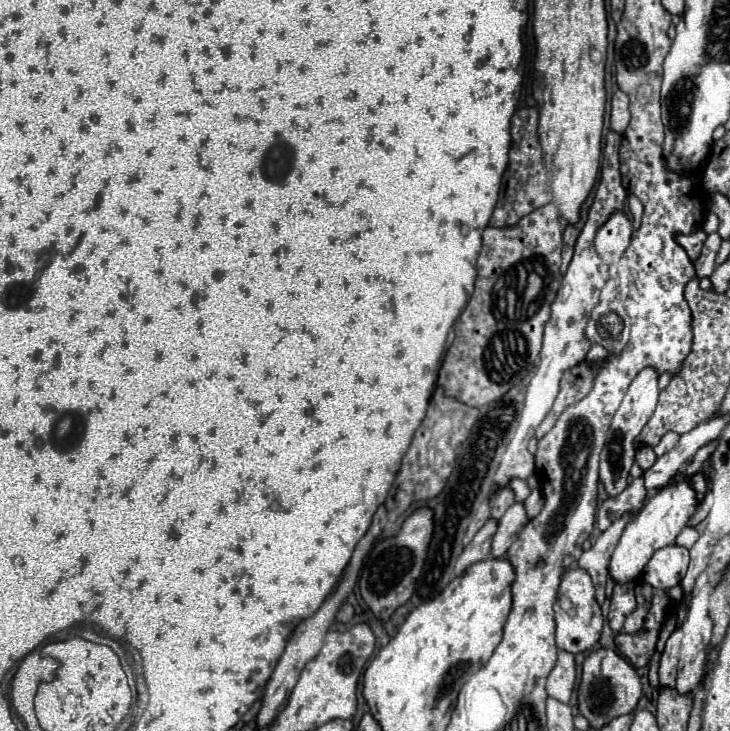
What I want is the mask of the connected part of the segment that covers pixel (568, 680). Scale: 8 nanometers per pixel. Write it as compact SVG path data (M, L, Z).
M559 651L559 659L557 665L553 667L553 671L547 677L547 693L549 697L561 701L561 703L569 703L573 687L575 687L575 661L573 655L567 651Z

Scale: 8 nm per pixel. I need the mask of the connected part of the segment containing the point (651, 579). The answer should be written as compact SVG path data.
M667 545L657 549L649 559L643 579L657 591L669 591L679 585L689 565L689 551L679 545Z

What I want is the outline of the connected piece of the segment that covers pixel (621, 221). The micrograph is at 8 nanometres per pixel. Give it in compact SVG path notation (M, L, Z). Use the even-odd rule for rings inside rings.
M623 211L613 213L611 219L595 235L595 249L599 257L607 265L617 263L631 243L631 233L633 233L633 227L627 215Z

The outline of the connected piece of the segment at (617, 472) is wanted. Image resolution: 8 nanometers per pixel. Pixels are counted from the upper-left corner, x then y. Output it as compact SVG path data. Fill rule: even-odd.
M643 369L629 385L629 389L627 389L627 393L625 393L625 397L613 417L605 447L601 451L601 463L599 463L599 479L601 479L609 497L617 497L629 483L629 471L635 461L635 439L641 433L641 429L645 427L645 423L649 421L649 417L653 415L655 405L657 405L657 397L659 397L657 377L659 375L655 369Z

